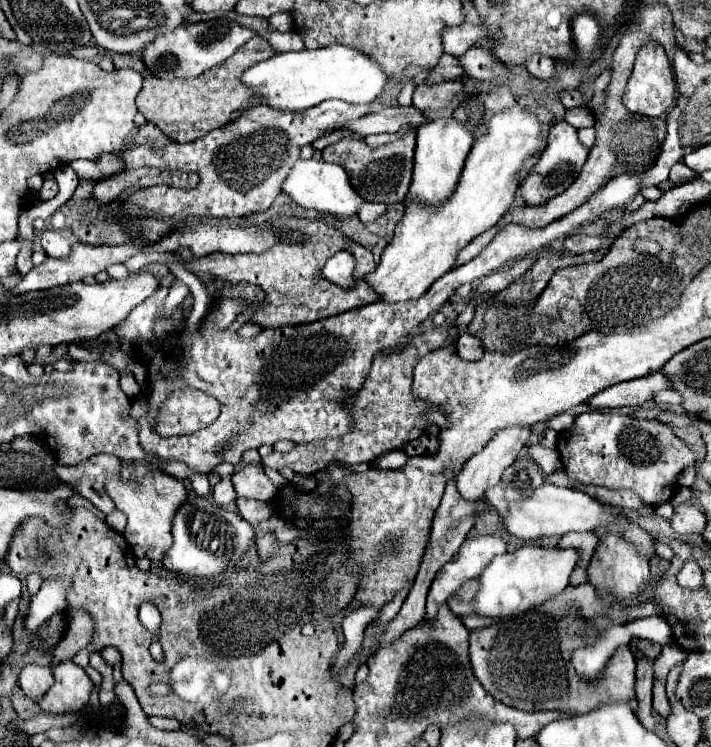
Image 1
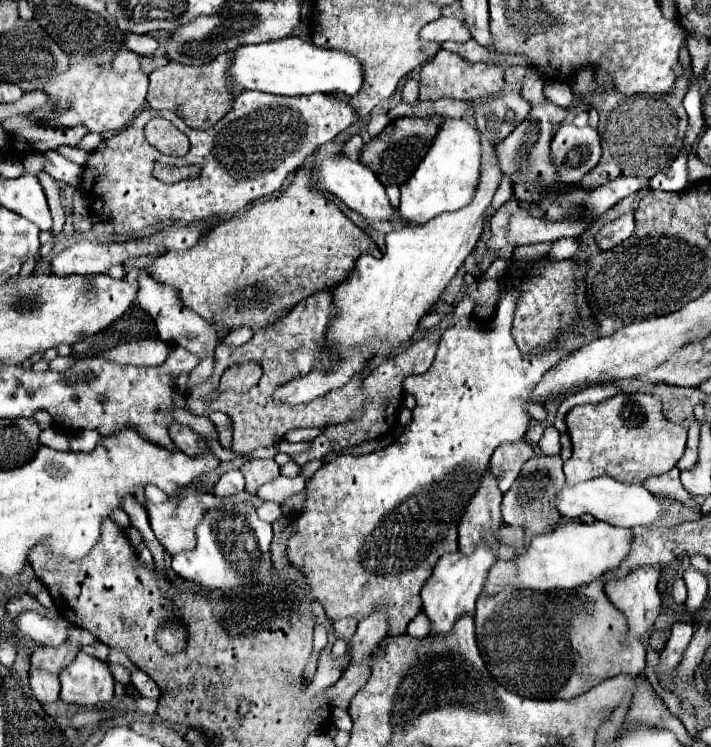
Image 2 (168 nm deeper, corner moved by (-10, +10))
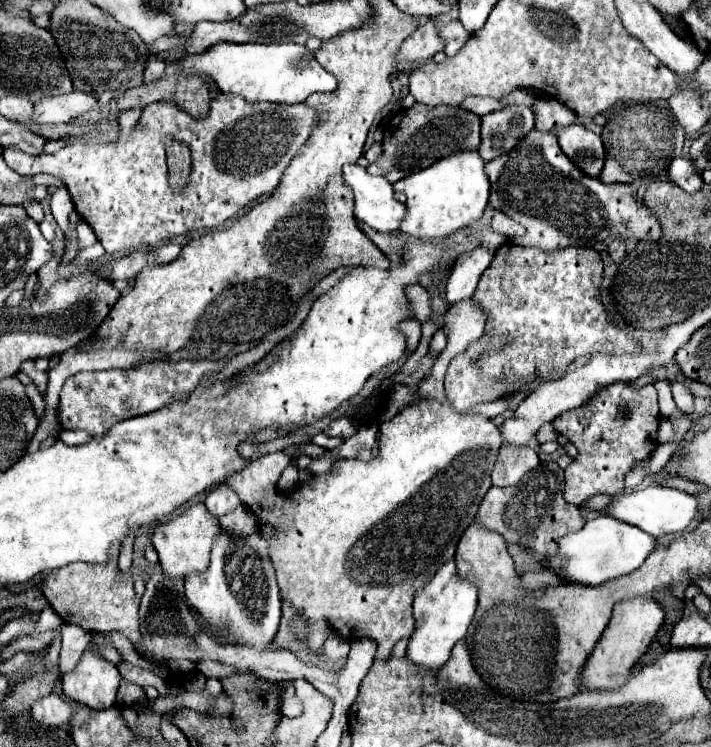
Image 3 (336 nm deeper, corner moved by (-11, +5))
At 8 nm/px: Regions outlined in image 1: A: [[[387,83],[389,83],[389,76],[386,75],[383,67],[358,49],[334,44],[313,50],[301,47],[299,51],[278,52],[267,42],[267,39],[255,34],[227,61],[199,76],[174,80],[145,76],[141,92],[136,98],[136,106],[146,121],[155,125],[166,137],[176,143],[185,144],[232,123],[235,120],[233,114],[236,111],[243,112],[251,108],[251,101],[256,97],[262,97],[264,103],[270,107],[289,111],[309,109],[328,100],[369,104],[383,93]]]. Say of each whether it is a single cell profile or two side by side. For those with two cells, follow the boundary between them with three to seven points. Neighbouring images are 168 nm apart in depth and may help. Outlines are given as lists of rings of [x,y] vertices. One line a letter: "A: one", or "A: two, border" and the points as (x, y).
A: two, border (277, 51), (270, 58), (254, 62), (240, 77), (246, 86), (254, 89), (261, 96)

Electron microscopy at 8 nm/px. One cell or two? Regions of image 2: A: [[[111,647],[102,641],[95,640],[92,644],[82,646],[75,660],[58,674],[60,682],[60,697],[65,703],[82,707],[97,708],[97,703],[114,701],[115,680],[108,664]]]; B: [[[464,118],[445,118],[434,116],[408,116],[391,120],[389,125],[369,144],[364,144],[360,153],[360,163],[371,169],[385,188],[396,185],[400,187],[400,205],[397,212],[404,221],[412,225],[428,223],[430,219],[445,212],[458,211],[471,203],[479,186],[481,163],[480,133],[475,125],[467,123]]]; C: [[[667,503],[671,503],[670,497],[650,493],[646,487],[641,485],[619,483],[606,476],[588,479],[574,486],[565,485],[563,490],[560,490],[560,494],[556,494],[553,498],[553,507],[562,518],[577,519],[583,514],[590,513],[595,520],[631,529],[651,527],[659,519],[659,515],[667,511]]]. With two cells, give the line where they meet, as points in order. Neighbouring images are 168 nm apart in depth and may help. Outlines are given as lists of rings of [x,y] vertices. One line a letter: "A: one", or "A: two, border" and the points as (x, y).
A: two, border (81, 650), (94, 656), (107, 662)
B: two, border (445, 118), (423, 158), (412, 174), (399, 186)
C: one

